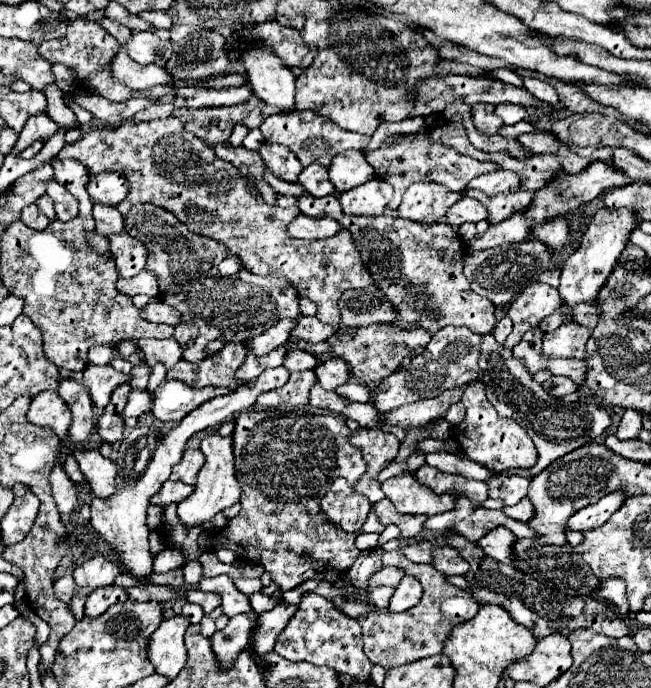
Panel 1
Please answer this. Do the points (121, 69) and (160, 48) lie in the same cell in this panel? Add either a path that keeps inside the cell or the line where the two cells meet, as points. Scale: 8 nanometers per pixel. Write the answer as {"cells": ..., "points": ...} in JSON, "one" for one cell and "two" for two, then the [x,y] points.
{"cells":"two","points":[[125,46],[128,55],[136,63],[140,63],[140,65],[154,64],[163,67]]}

